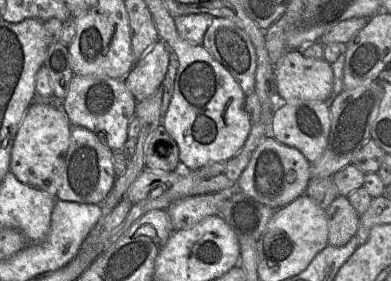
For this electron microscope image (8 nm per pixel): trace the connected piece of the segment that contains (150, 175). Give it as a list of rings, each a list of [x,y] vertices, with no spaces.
[[[180,163],[175,171],[144,169],[127,189],[125,196],[132,204],[136,204],[150,196],[156,189],[167,189],[186,177],[193,170]]]

